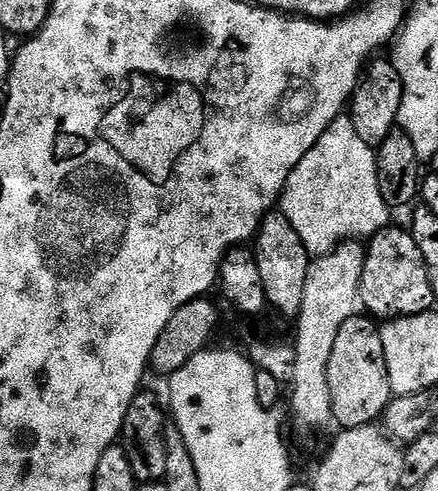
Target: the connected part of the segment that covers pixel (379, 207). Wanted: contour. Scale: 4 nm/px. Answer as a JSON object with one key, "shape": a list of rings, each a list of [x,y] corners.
{"shape":[[[349,115],[337,116],[320,142],[300,158],[286,179],[280,211],[287,216],[311,257],[329,256],[339,244],[362,242],[391,223],[392,209],[380,194],[375,149],[352,126]]]}

